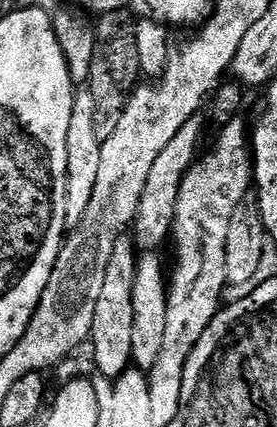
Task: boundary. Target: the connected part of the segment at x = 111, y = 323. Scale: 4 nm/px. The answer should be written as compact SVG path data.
M119 237L111 254L106 254L105 264L101 269L101 280L93 297L95 310L91 324L89 346L95 352L95 365L102 376L107 379L119 377L129 367L131 348L133 347L133 309L131 288L134 285L135 267L137 264L136 246L130 237Z

